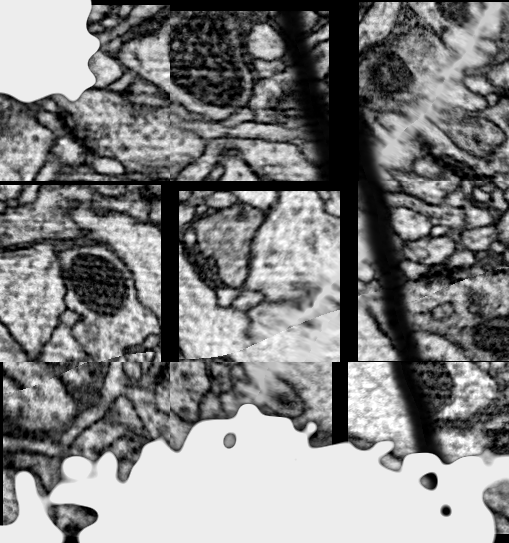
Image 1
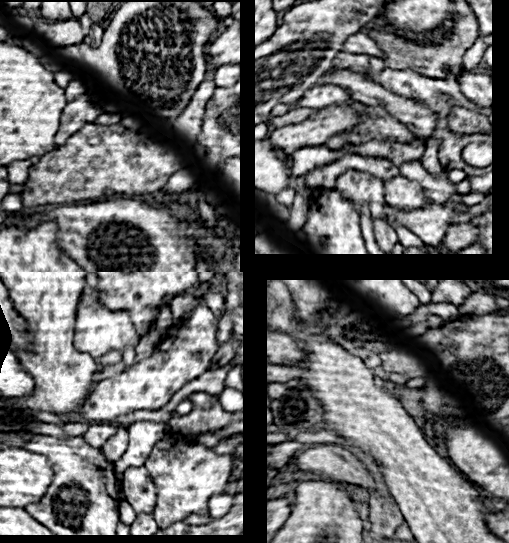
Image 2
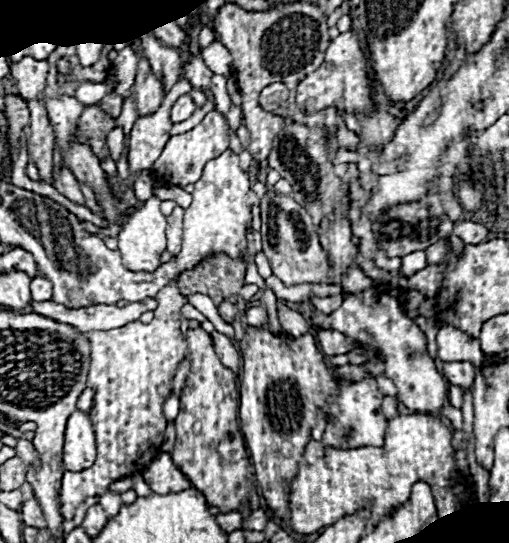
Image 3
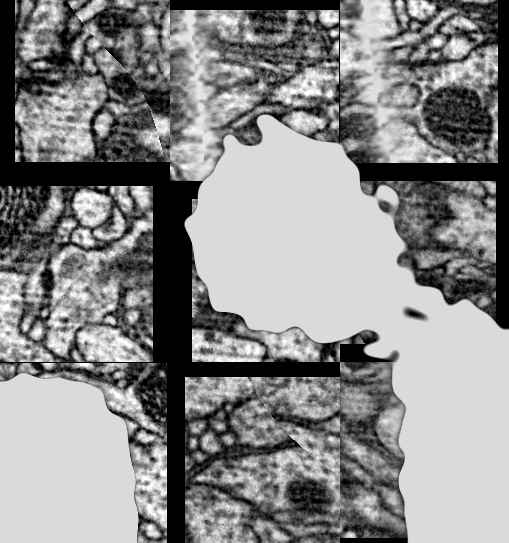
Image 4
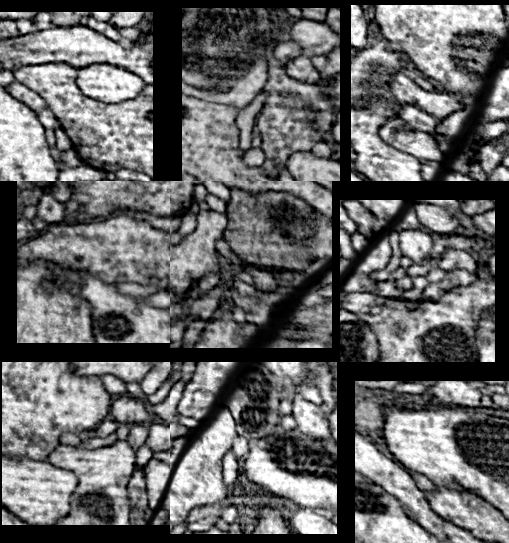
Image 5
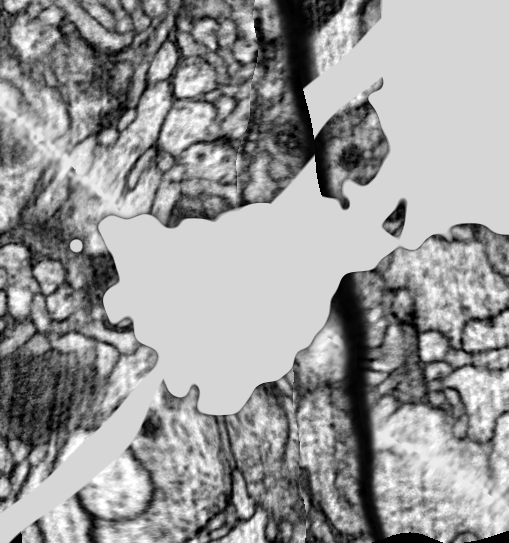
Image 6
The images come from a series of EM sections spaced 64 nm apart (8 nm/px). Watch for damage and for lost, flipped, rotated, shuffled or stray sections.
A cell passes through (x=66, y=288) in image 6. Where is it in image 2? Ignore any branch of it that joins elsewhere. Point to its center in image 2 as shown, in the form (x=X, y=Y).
(x=227, y=76)

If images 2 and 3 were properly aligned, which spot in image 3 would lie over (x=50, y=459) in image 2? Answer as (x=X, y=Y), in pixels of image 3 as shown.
(x=495, y=443)

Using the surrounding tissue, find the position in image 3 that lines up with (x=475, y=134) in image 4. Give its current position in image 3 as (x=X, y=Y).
(x=306, y=21)

